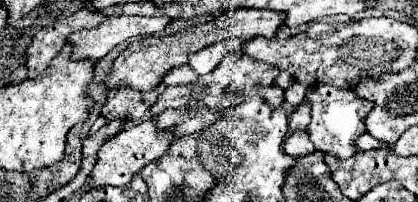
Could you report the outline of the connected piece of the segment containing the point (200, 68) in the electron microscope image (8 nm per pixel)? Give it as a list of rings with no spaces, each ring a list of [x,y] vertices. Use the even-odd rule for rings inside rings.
[[[233,38],[231,40],[221,40],[221,42],[215,42],[213,46],[207,46],[199,52],[195,52],[195,54],[189,54],[187,66],[193,68],[197,74],[207,74],[217,66],[217,62],[223,56],[227,56],[231,52],[239,52],[239,50],[241,50],[239,40],[233,40]]]

